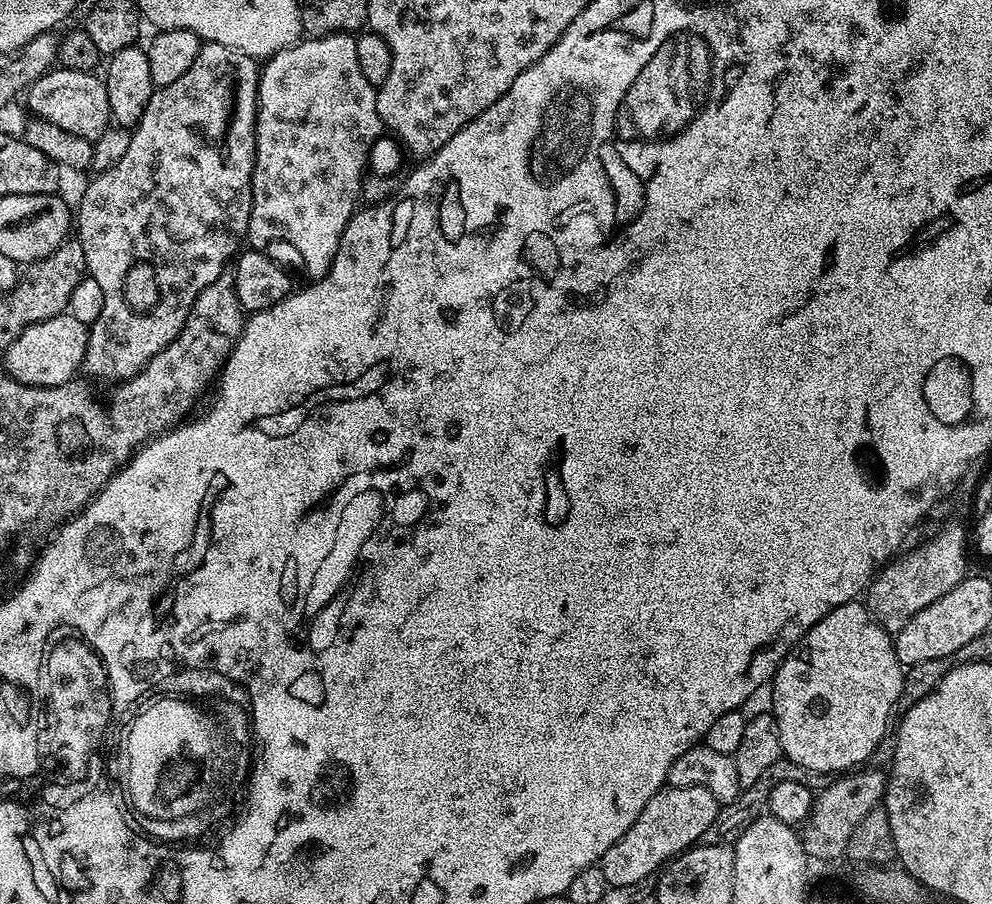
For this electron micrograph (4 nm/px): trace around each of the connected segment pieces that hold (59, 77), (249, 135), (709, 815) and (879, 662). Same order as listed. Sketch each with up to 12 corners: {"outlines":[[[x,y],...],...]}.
{"outlines":[[[59,66],[27,86],[32,116],[93,142],[112,120],[103,79]],[[253,57],[157,87],[74,228],[141,375],[248,234]],[[665,786],[606,850],[609,886],[656,876],[706,834],[721,804]],[[863,603],[800,637],[770,681],[780,751],[867,765],[902,694]]]}

